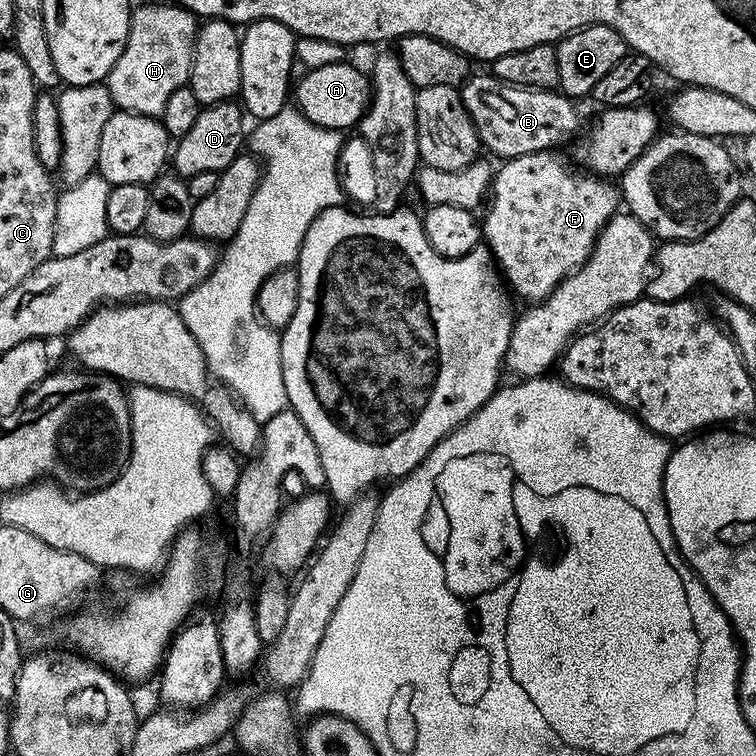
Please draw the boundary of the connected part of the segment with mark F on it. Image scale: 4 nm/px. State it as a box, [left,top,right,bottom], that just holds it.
[482,150,622,302]

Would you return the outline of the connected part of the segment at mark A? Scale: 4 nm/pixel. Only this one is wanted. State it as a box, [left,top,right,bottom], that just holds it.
[294,62,372,129]

